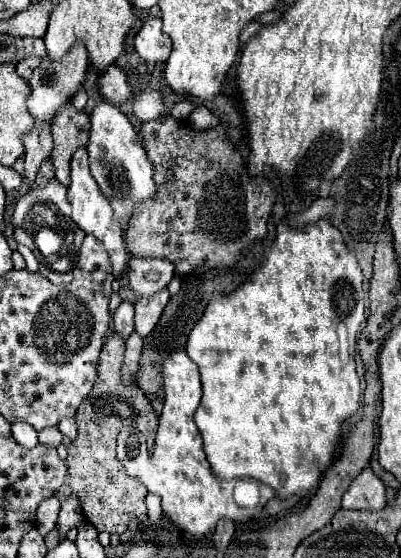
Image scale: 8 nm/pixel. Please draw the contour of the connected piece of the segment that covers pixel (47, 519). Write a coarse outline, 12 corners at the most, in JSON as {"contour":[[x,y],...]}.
{"contour":[[55,496],[37,508],[37,530],[43,536],[57,526],[59,502]]}

